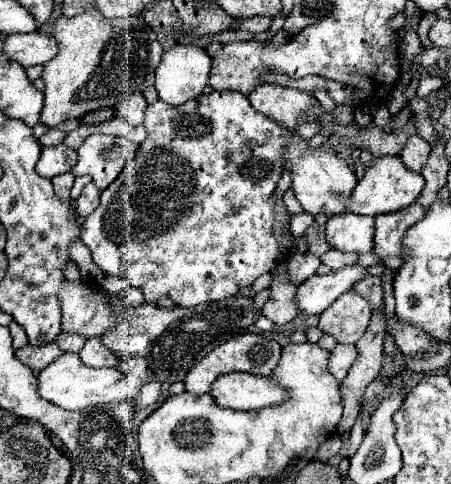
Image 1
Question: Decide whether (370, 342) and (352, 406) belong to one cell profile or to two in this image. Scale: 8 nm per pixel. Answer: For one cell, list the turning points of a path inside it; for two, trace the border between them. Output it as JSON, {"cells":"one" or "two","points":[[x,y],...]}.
{"cells":"one","points":[[360,373]]}

